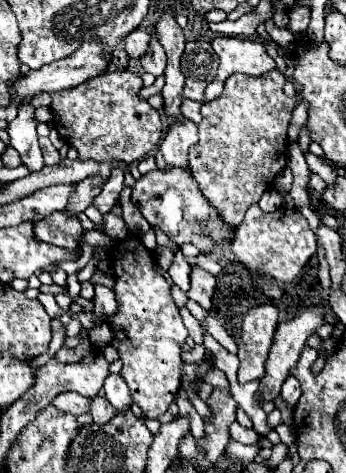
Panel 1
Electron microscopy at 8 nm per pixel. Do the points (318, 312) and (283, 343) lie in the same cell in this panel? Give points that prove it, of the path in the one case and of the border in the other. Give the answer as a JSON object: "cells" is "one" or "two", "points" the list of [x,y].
{"cells":"one","points":[[300,329]]}

